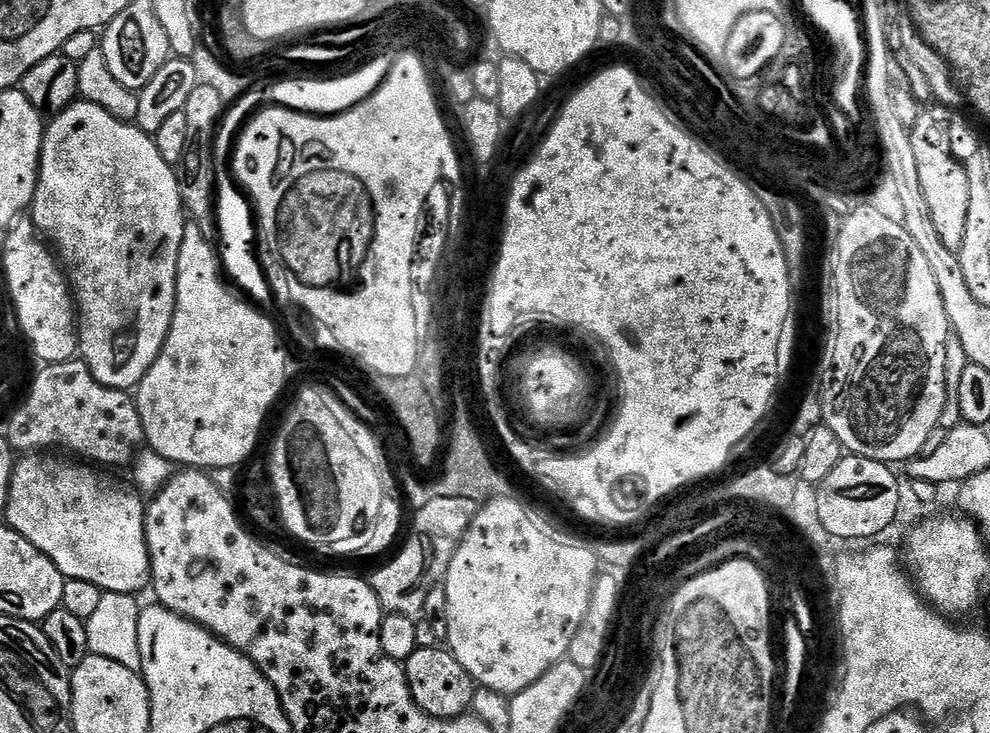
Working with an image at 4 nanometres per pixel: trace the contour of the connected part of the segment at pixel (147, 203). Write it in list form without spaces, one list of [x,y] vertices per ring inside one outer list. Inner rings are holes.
[[[80,100],[69,106],[66,111],[51,117],[50,123],[44,129],[44,145],[40,151],[40,177],[32,199],[30,219],[36,225],[36,231],[50,241],[51,247],[58,253],[59,263],[66,269],[66,276],[74,293],[74,304],[78,309],[79,355],[94,374],[94,378],[102,382],[102,386],[125,390],[135,389],[141,378],[150,370],[152,363],[160,356],[176,309],[178,254],[182,250],[182,234],[186,223],[177,169],[168,164],[166,158],[162,158],[155,139],[149,133],[137,128],[135,123],[114,118],[114,114],[102,110],[102,106],[91,104],[89,100]]]

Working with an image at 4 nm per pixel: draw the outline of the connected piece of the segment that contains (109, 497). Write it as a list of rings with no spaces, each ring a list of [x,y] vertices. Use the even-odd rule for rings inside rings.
[[[28,454],[21,459],[24,460],[21,464],[19,461],[13,467],[6,509],[7,527],[38,546],[38,550],[50,557],[65,578],[94,582],[94,586],[103,588],[105,592],[140,594],[152,582],[152,563],[144,529],[145,501],[140,501],[141,497],[135,491],[127,492],[126,489],[111,484],[106,477],[99,476],[95,467],[71,459],[55,460],[52,456],[55,455]]]

